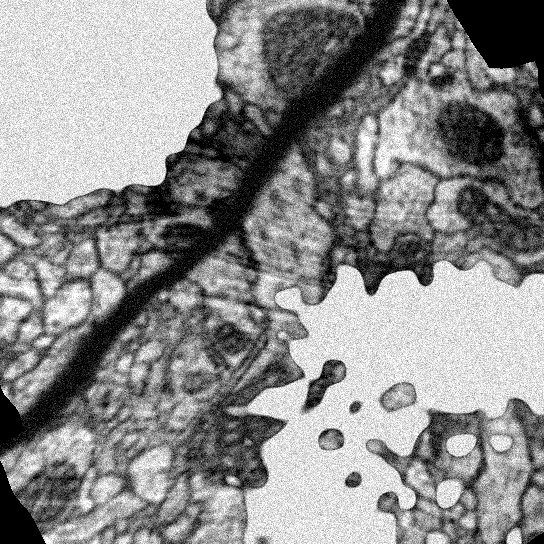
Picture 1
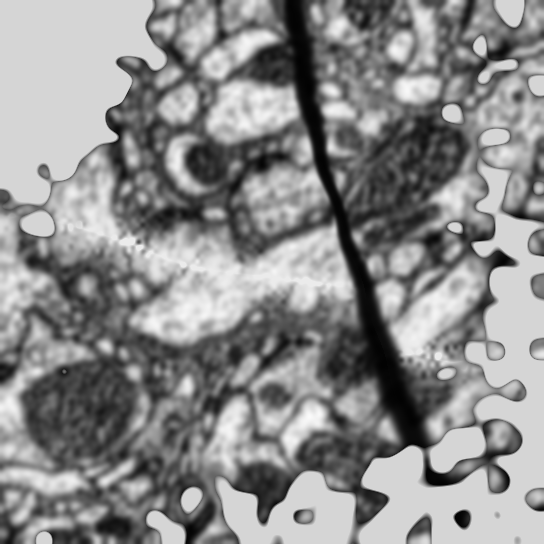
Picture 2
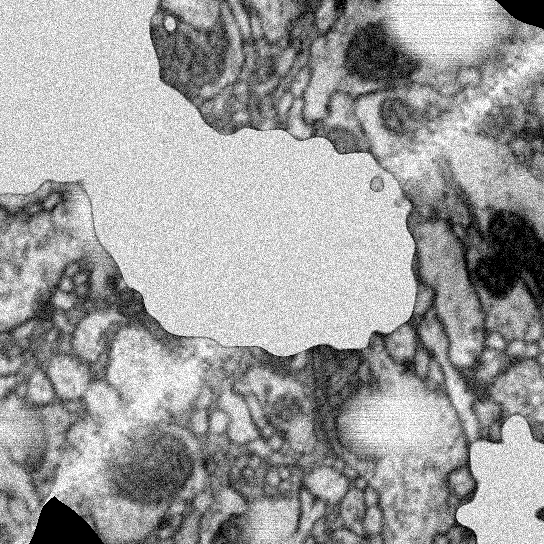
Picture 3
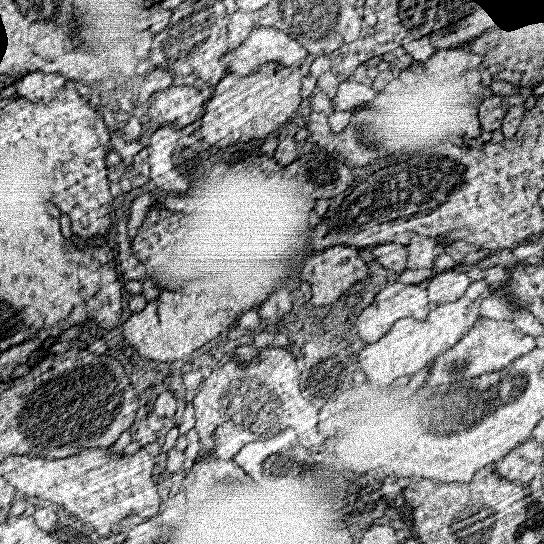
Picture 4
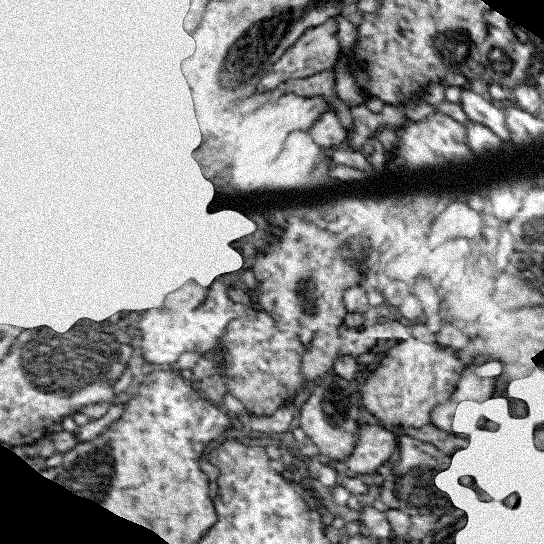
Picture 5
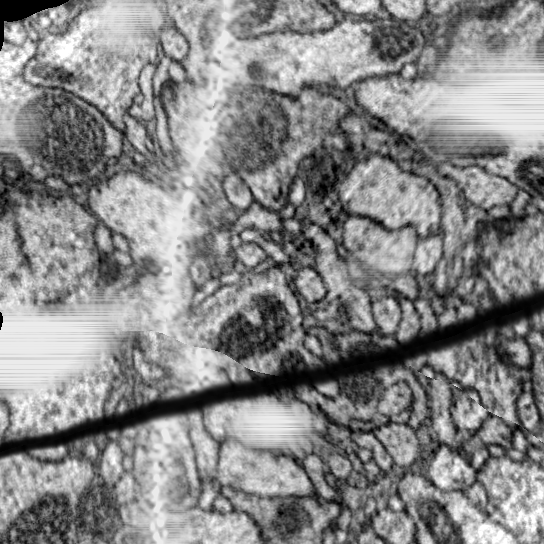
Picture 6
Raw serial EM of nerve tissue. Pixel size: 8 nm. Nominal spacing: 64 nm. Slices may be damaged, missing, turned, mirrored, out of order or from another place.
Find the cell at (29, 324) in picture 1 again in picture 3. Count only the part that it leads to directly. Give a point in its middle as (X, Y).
(17, 507)

